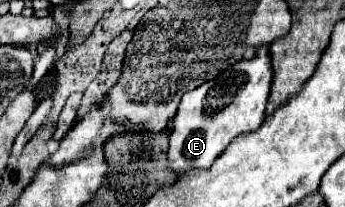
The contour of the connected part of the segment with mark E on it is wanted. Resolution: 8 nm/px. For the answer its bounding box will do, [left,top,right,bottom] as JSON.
[168,48,272,176]

